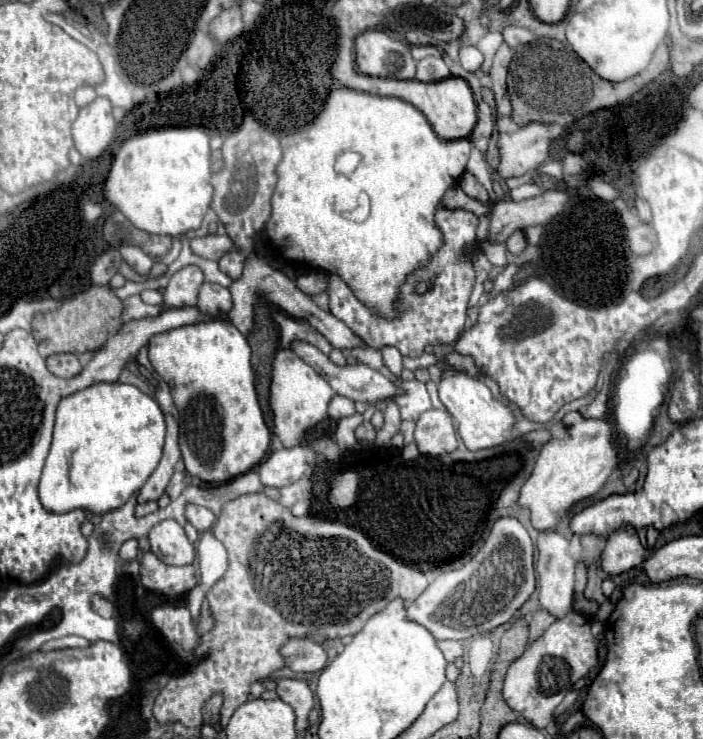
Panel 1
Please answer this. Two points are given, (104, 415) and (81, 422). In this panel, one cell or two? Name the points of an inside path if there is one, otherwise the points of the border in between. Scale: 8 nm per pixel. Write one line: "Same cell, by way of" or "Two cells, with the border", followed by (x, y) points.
Same cell, by way of (92, 416)

